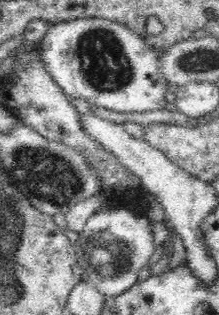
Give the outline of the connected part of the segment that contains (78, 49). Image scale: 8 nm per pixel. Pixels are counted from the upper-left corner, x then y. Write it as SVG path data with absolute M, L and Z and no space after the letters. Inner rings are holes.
M81 18L52 24L41 46L40 61L49 73L49 77L70 98L84 98L91 105L101 106L113 112L153 112L167 108L167 92L171 92L165 72L160 68L159 60L166 56L166 50L146 42L137 32L124 24L105 18Z

